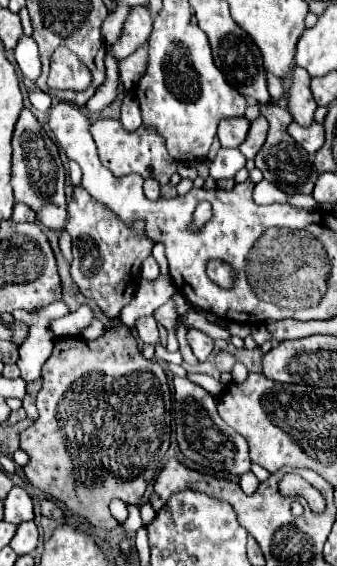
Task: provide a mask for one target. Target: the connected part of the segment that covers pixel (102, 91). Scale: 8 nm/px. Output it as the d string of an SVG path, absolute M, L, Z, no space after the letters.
M109 49L105 56L105 65L107 65L107 81L99 87L99 91L85 105L87 111L93 115L99 115L117 97L117 79L119 79L117 65L119 65L119 61L115 59Z

